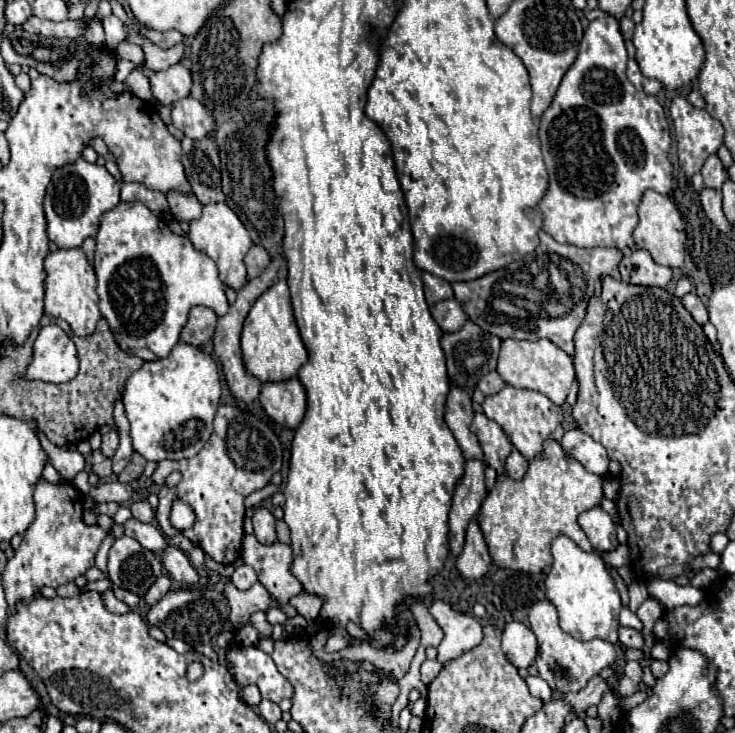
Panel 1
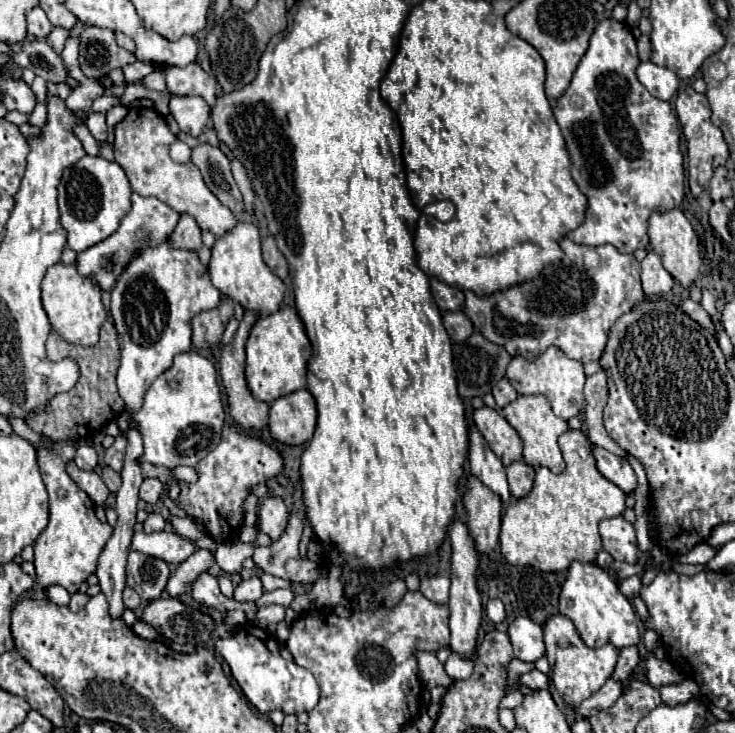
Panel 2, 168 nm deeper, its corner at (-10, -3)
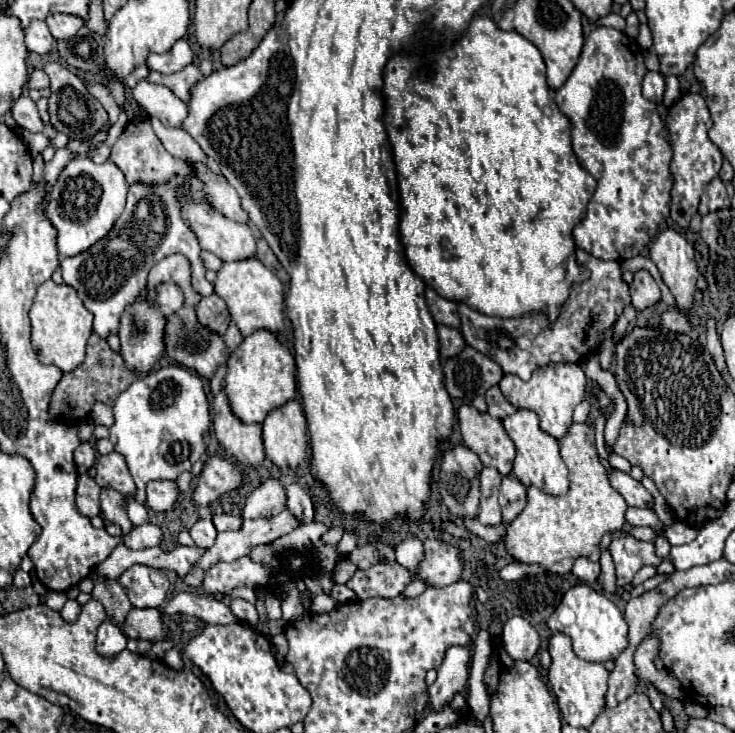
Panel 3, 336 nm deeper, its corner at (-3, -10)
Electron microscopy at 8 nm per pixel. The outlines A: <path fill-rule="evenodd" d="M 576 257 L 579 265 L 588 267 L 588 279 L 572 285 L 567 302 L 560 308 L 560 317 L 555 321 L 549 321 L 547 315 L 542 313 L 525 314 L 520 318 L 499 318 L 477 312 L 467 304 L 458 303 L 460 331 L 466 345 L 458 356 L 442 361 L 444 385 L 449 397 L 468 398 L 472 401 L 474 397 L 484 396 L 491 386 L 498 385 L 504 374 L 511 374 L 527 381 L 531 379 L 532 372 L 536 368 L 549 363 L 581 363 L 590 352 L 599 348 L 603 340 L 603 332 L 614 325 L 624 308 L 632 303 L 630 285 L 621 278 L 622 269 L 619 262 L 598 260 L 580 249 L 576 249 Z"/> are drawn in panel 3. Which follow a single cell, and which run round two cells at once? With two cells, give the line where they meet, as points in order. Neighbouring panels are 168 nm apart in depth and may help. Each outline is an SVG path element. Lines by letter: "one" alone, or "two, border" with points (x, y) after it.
A: two, border (466, 345), (471, 345), (479, 352), (489, 356), (504, 373)

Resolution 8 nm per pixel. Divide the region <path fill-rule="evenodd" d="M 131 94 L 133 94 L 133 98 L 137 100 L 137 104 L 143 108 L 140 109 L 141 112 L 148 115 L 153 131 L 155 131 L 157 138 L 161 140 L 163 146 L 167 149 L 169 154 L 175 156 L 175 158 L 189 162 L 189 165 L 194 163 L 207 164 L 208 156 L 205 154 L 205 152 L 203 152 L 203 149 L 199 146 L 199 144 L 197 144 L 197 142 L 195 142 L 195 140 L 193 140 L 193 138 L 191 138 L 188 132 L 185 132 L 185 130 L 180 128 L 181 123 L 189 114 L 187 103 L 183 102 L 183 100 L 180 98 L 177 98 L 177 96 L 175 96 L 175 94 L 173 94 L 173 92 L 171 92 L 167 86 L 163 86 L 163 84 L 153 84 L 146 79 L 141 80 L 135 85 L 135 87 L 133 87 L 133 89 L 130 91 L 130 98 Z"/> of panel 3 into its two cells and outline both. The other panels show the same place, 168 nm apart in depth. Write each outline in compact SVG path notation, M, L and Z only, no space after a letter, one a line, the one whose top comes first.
M146 79L141 80L130 91L141 112L148 117L159 119L160 122L172 128L180 128L181 123L189 114L187 103L177 98L167 86L153 84Z
M152 117L149 119L157 138L161 140L169 154L189 162L189 165L194 163L207 164L208 156L188 132L181 128L167 127L159 119Z

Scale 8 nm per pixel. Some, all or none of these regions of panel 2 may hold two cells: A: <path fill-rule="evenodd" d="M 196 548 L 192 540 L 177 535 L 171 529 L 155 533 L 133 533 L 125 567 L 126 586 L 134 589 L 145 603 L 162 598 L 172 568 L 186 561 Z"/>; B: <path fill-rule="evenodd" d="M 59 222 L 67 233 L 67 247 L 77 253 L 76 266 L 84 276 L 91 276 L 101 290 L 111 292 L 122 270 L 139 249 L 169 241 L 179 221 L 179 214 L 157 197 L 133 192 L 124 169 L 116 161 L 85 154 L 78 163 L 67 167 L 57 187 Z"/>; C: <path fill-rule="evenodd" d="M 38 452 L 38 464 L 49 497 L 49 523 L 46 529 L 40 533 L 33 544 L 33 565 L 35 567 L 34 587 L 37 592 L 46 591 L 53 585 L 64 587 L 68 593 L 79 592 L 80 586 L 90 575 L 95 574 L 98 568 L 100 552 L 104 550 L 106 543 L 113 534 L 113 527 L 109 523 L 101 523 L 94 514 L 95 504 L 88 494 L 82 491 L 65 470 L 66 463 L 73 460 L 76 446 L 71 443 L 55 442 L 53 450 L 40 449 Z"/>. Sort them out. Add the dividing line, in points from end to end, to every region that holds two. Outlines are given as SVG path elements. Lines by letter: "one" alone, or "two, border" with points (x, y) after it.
A: two, border (131, 550), (137, 550), (161, 558), (172, 567)
B: two, border (133, 192), (130, 195), (130, 208), (121, 219), (117, 229), (109, 236), (77, 253)
C: one

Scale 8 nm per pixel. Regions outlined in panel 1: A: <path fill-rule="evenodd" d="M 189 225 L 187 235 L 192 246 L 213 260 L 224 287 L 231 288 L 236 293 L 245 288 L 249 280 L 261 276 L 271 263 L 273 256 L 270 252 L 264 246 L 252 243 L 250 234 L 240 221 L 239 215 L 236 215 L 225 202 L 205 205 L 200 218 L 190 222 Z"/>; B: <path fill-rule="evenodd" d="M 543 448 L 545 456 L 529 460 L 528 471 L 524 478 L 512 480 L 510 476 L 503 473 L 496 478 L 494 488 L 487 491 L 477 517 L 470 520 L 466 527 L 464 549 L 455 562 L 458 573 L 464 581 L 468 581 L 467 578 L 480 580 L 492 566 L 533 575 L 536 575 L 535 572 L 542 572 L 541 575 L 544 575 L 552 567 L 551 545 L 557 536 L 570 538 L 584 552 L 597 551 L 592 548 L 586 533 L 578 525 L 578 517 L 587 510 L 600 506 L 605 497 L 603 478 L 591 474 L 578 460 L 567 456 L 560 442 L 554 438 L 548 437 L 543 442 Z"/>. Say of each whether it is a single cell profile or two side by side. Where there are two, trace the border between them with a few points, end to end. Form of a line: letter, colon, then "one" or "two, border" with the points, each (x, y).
A: two, border (253, 244), (243, 258), (249, 279)
B: two, border (477, 517), (476, 520), (493, 565)

